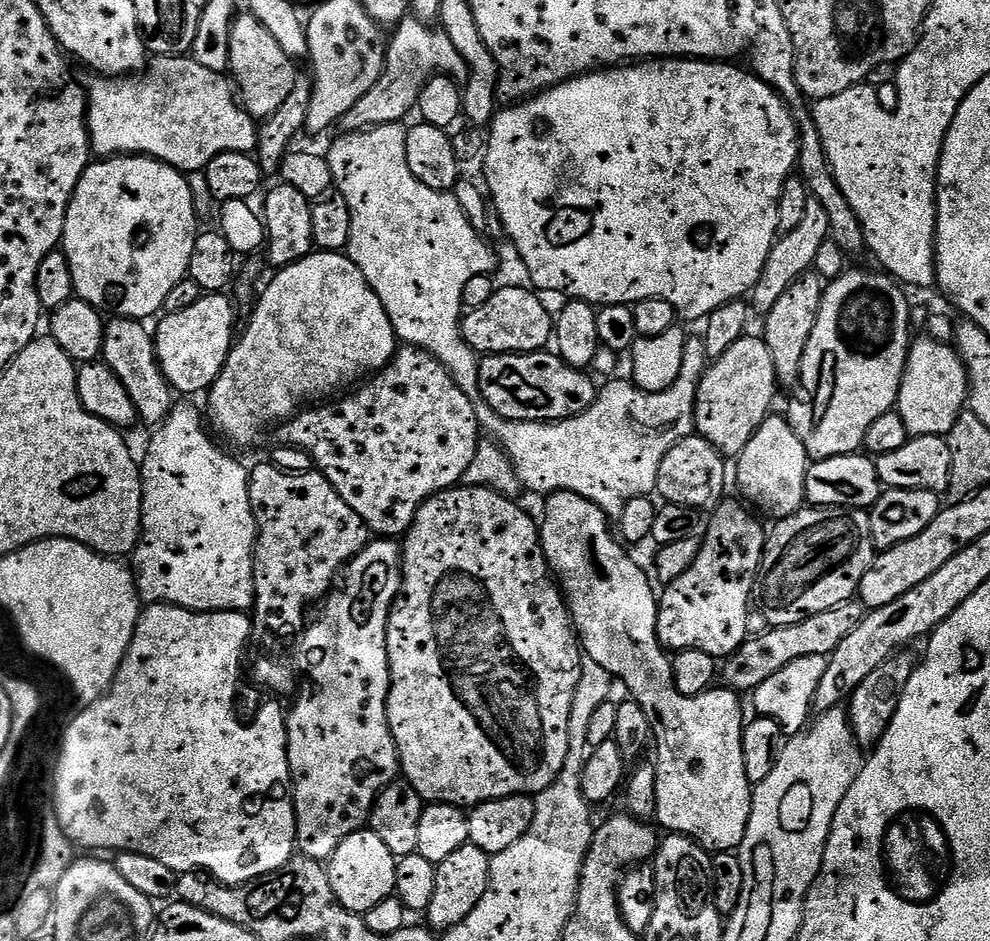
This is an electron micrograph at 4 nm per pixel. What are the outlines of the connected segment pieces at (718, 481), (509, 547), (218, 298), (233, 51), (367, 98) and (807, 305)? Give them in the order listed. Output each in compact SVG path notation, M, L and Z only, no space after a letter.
M689 434L668 451L666 458L662 458L662 466L658 466L655 495L670 504L697 510L715 509L726 496L724 487L728 484L728 468L724 464L727 464L726 457L709 440L699 434Z
M457 486L447 488L445 492L438 492L425 500L420 509L416 511L414 522L406 530L402 540L404 550L404 581L400 587L400 596L394 602L392 613L388 619L388 634L386 644L388 646L388 657L390 658L390 674L392 685L388 695L388 721L394 734L396 749L400 755L400 772L403 779L408 781L414 790L418 790L421 800L428 804L454 804L457 806L475 806L482 802L490 802L507 796L527 796L546 790L558 778L562 766L566 762L568 753L568 731L570 730L570 710L574 706L574 690L578 690L578 678L580 677L580 661L582 659L582 645L577 637L576 629L572 622L572 614L568 611L568 601L562 591L561 585L554 579L550 571L550 565L544 547L540 545L540 529L537 521L532 521L532 516L524 508L516 505L517 501L511 496L504 496L501 492L495 492L489 488L469 488Z
M204 294L194 306L167 313L163 317L165 320L154 328L156 357L164 377L177 393L185 392L188 398L195 392L207 393L226 366L226 358L237 335L234 300L233 304L228 294Z
M250 14L237 15L232 21L228 63L244 107L256 118L273 116L282 102L290 98L296 85L298 69L292 65L295 64L293 57L288 56L286 50L278 46L278 38L274 38L274 34Z
M409 14L395 25L396 32L387 41L384 49L384 63L386 65L381 76L377 80L377 84L370 88L370 92L366 94L357 104L343 117L342 128L344 132L355 132L366 128L377 128L383 124L399 124L405 118L404 115L408 111L415 109L420 102L420 95L429 80L437 74L447 74L457 78L464 78L468 75L468 67L464 59L458 54L458 50L454 50L454 42L450 42L450 38L439 27L433 26L431 23L417 20L415 16Z
M809 270L799 276L774 302L774 306L766 313L764 319L764 332L762 339L770 350L770 358L774 358L776 378L781 385L789 390L795 389L800 382L802 358L806 354L806 342L810 342L810 334L814 334L814 322L818 322L818 310L822 306L822 298L826 281L815 270Z

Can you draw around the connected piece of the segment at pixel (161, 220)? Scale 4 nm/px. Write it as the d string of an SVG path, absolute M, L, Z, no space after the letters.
M117 154L108 159L100 158L89 163L72 195L72 201L68 207L66 222L64 223L64 238L62 241L62 251L64 257L70 262L70 274L74 278L75 295L105 313L112 312L108 314L126 316L130 320L141 322L147 321L147 316L154 315L156 311L159 313L163 309L166 294L170 294L170 290L174 290L174 286L178 286L178 282L186 279L190 266L190 254L194 254L194 242L198 235L196 223L198 223L198 217L192 191L188 185L188 176L178 171L178 169L171 168L169 164L164 164L161 160L153 160L150 156L139 154Z

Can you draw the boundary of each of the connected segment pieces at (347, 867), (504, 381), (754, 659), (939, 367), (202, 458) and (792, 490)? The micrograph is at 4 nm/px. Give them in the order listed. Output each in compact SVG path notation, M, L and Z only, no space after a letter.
M361 830L342 838L342 846L326 861L330 886L338 902L346 909L357 914L370 911L378 906L382 898L393 895L396 891L396 857L371 830Z
M552 350L491 353L480 361L480 396L504 420L559 422L580 415L594 402L598 386L588 375L583 369L571 367Z
M853 598L830 610L822 610L822 614L807 616L805 620L797 624L781 628L772 626L761 636L745 640L744 645L725 663L728 665L725 668L723 665L723 683L737 693L748 694L758 686L762 686L762 682L766 682L770 674L778 674L782 666L790 666L794 658L806 658L806 654L829 657L832 651L856 629L858 622L862 622L865 614L864 603L859 598Z
M931 338L913 339L900 387L898 411L912 436L943 436L965 411L970 400L968 367L951 343Z
M184 402L188 404L177 403L169 416L164 419L163 424L159 425L155 429L156 432L152 436L152 441L148 444L148 453L145 454L144 460L142 456L142 463L140 464L140 481L142 482L142 510L140 511L140 541L136 543L136 550L134 553L134 575L136 577L136 591L140 594L140 599L145 605L149 604L173 604L179 608L185 608L191 612L243 612L247 613L249 609L255 605L256 602L256 519L254 518L254 510L250 506L250 490L248 489L248 478L250 475L249 469L243 468L238 461L232 456L227 456L222 449L219 448L221 445L217 443L215 439L210 435L209 429L206 427L205 417L198 409L192 405L192 402Z
M769 416L737 457L738 484L750 501L774 514L773 517L789 516L805 503L805 474L809 463L809 454L787 419Z

